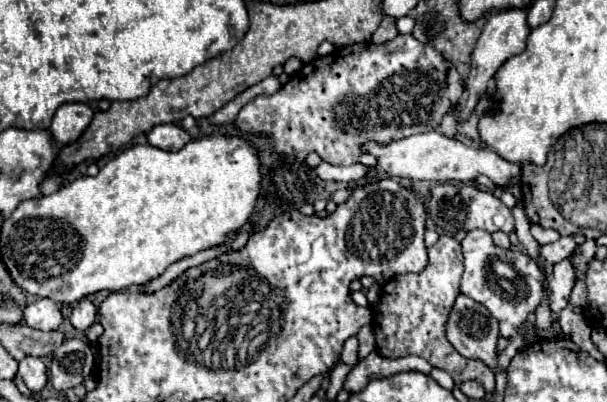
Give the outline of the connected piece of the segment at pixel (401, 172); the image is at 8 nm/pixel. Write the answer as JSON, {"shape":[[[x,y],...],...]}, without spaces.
{"shape":[[[426,132],[426,134],[416,134],[410,138],[402,138],[400,142],[390,142],[388,146],[380,146],[376,142],[370,142],[368,146],[362,146],[364,152],[370,152],[374,156],[378,156],[378,170],[382,174],[388,176],[402,176],[402,178],[410,178],[410,180],[428,180],[428,182],[474,182],[474,178],[478,174],[488,176],[498,188],[502,188],[504,192],[510,192],[518,204],[516,206],[524,206],[522,200],[522,190],[520,184],[512,184],[510,180],[520,176],[520,166],[500,158],[494,150],[490,148],[470,148],[464,146],[460,140],[456,138],[446,138],[440,132]]]}

